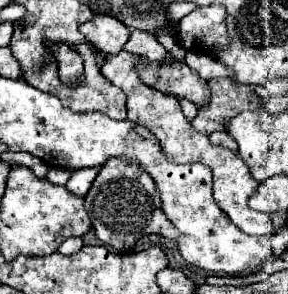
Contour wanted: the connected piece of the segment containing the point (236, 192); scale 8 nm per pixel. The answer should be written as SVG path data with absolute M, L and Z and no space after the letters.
M120 51L118 55L106 55L106 63L104 63L104 67L102 67L102 75L104 75L112 85L120 87L120 89L128 95L128 119L134 121L136 125L142 125L142 127L150 129L150 131L158 137L158 141L160 141L160 145L162 145L162 149L164 149L164 153L166 153L166 157L168 157L170 161L174 161L174 163L192 163L192 161L198 161L198 163L208 165L208 167L212 169L212 173L214 173L214 199L216 199L218 207L230 217L230 221L232 221L238 229L242 229L242 231L248 233L248 235L272 235L272 219L270 219L266 213L260 213L260 211L250 209L248 203L246 203L248 197L256 191L258 183L256 183L254 177L250 175L248 165L242 161L240 153L238 153L238 151L224 149L224 147L220 147L220 145L212 145L210 139L208 139L208 135L198 133L198 131L186 121L186 117L184 117L182 109L180 109L180 103L178 103L174 97L164 97L164 93L160 93L160 91L148 89L148 87L138 79L136 61L140 61L140 57L136 57L136 55L132 55L132 53L126 53L126 51Z

